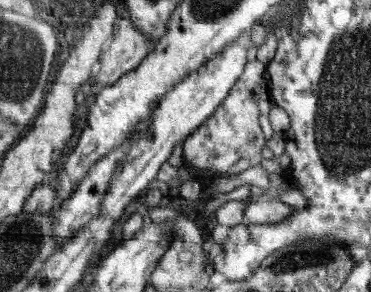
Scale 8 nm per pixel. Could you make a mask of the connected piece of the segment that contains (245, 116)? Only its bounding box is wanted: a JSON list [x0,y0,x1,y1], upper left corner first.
[183,60,269,181]

